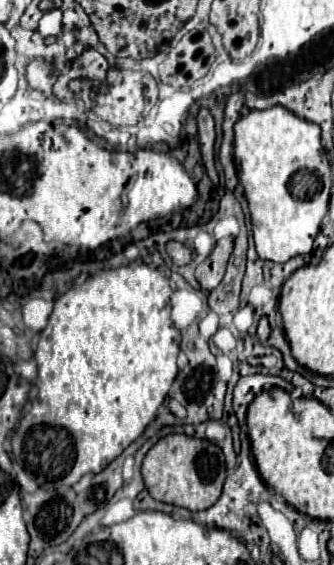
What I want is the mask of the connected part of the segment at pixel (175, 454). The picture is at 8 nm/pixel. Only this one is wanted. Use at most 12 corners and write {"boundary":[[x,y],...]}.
{"boundary":[[162,437],[144,455],[156,501],[212,507],[226,479],[208,439]]}

